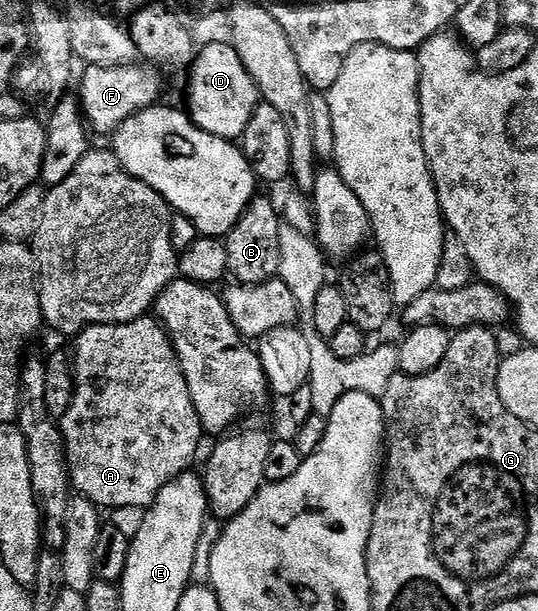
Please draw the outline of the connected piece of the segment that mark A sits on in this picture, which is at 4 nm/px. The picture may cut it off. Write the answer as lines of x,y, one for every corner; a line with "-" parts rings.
144,316
134,318
131,322
86,327
79,331
74,342
73,377
75,379
75,392
71,395
70,408
61,420
63,448
67,459
70,485
76,495
89,499
96,508
112,506
115,510
127,510
130,506
147,506
151,501
154,503
167,484
192,469
191,461
194,460
195,453
199,450
199,441
205,438
204,428
199,423
199,417
193,408
190,396
187,395
187,385
183,379
183,373
179,370
179,363
175,360
175,352
169,335
154,317

